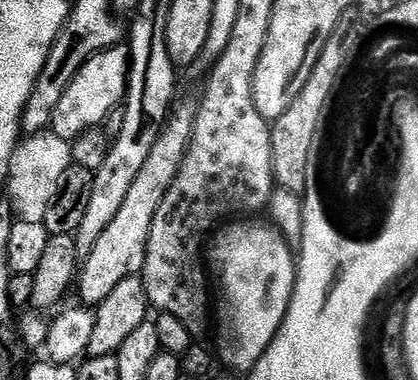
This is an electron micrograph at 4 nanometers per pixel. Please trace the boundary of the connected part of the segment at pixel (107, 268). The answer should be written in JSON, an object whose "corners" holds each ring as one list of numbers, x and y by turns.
{"corners":[[180,103,172,111,163,132,157,138,149,158,145,158,145,166,141,166,141,174,133,178,133,186,129,186,129,194,125,194,125,202,121,202,121,210,117,210,117,218,105,226,101,238,86,253,77,276,77,292,84,305,98,306,125,278,136,275,147,260,147,243,151,237,153,218,157,218,157,210,161,202,165,202,165,194,177,178,181,170,181,162,187,153,187,147,195,125,196,105]]}

